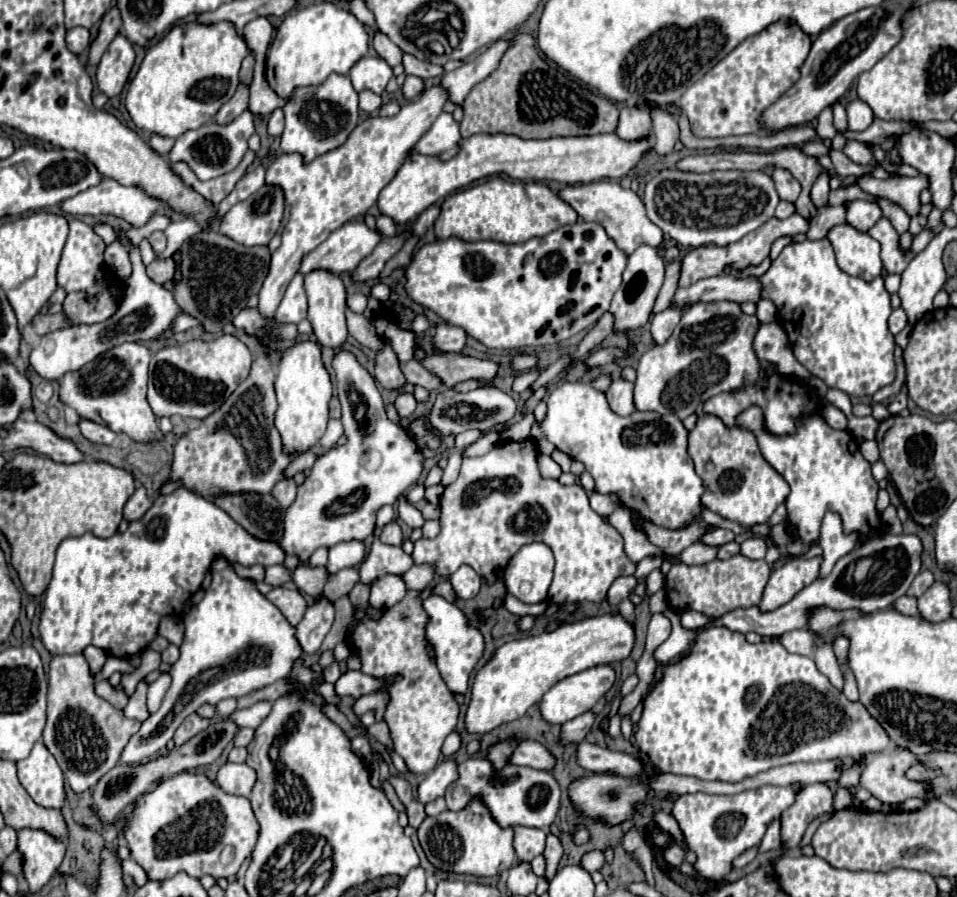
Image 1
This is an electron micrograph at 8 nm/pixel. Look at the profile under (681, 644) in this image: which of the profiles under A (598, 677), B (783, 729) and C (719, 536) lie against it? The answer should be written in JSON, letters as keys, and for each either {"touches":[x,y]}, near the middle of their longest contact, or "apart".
{"A":"apart","B":{"touches":[692,644]},"C":"apart"}

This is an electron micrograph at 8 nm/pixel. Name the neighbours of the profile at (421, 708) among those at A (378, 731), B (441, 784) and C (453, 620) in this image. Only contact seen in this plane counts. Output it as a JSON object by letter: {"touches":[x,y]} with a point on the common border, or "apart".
{"A":{"touches":[389,733]},"B":{"touches":[433,769]},"C":{"touches":[441,677]}}

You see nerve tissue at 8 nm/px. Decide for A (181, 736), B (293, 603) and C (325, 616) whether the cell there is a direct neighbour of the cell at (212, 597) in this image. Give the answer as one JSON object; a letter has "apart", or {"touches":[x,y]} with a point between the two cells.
{"A":{"touches":[179,726]},"B":{"touches":[279,611]},"C":{"touches":[297,641]}}

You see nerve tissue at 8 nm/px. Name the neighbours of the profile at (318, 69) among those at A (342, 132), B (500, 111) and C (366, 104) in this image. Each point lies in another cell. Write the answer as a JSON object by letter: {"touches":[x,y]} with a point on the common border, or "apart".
{"A":{"touches":[315,84]},"B":"apart","C":"apart"}

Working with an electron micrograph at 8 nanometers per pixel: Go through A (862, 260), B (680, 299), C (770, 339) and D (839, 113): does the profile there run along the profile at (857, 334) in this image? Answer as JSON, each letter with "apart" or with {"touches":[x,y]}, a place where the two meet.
{"A":{"touches":[844,270]},"B":{"touches":[762,287]},"C":{"touches":[792,349]},"D":"apart"}

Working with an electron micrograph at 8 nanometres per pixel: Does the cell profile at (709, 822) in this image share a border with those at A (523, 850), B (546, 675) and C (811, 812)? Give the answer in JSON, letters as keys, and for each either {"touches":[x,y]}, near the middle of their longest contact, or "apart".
{"A":"apart","B":"apart","C":{"touches":[792,804]}}

